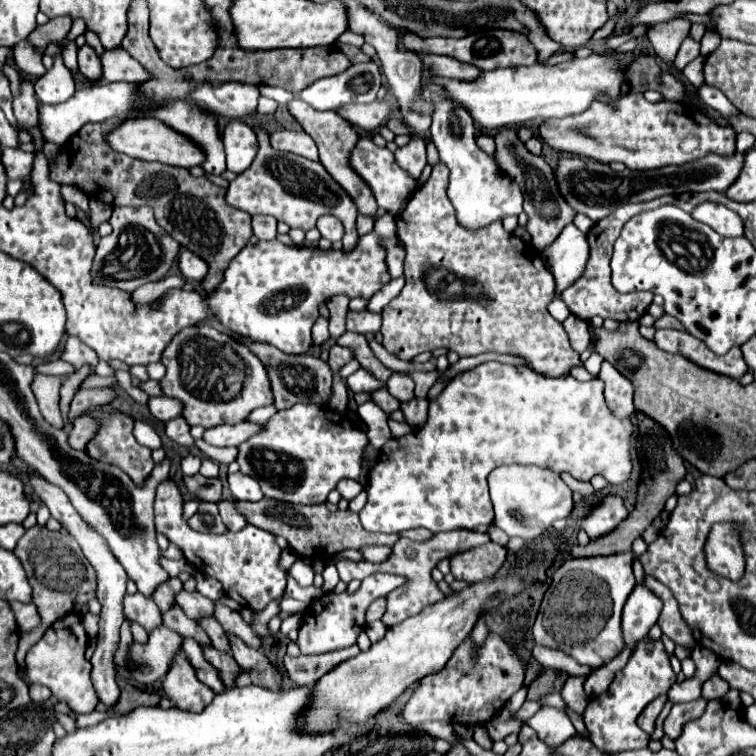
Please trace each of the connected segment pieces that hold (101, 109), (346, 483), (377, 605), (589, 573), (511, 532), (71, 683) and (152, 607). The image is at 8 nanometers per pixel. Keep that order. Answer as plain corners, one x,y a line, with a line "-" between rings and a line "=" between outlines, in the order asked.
108,83
108,85
80,87
66,103
40,105
38,107
38,127
46,141
64,145
86,123
100,123
108,117
132,117
132,109
136,105
142,105
142,101
136,97
134,87
136,85
132,85
132,83
=
343,479
338,483
338,487
336,487
338,491
340,491
340,495
344,497
344,499
354,499
360,491
362,491
362,485
358,483
358,481
354,481
352,479
=
376,599
376,601
368,607
368,611
366,611
366,621
368,621
368,623
378,621
378,619
382,617
382,613
384,613
384,599
=
618,553
606,557
580,557
564,561
552,577
548,591
544,593
532,635
536,645
560,649
574,657
580,665
598,669
612,661
620,649
624,649
622,637
622,605
612,595
630,595
636,585
632,573
634,553
=
502,465
488,477
490,497
494,503
494,525
500,527
508,537
522,537
532,541
542,535
556,519
568,517
572,511
572,489
550,469
536,465
=
70,613
68,617
62,617
52,627
48,627
42,639
26,655
30,681
46,685
58,701
64,701
72,709
72,713
92,713
98,705
98,695
90,681
90,661
84,657
86,645
88,635
82,627
80,615
=
140,593
136,595
128,595
124,597
124,613
130,621
136,621
140,623
146,631
152,631
156,627
162,625
162,613
158,609
158,605
148,599
148,597
142,597

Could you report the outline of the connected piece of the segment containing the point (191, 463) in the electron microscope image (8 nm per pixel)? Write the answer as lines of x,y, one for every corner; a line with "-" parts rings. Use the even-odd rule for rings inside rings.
186,455
182,459
182,473
184,475
194,475
200,469
200,457
196,455

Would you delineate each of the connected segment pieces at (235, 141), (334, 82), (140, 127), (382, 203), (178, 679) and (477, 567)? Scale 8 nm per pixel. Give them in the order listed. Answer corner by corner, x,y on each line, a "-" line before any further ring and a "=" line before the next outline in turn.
230,121
224,127
222,143
226,149
226,165
234,173
248,169
256,155
256,135
246,121
=
376,61
354,63
334,77
324,77
304,89
300,99
318,111
336,109
348,103
372,103
382,85
382,71
=
156,117
124,121
118,129
114,129
108,135
108,141
110,141
112,149
116,149
120,153
126,153
130,157
142,159
142,161
160,161
160,163
166,163
166,165
186,167
186,169
202,165
206,161
206,153
204,153
204,149
198,143
194,143
192,139
188,139
182,133
178,133
168,123
164,123
164,121
156,119
=
362,137
356,145
356,149
352,151
352,169
356,169
356,173
360,173
360,177
364,177
364,181
368,181
368,185
374,191
374,197
378,201
378,207
382,207
386,213
390,213
392,217
400,215
404,211
404,205
408,203
408,197
414,193
416,189
416,181
410,179
394,161
394,155
384,147
376,147
372,143
372,139
=
184,651
178,653
164,679
164,693
176,707
186,711
202,711
216,695
210,687
198,681
188,657
184,657
=
490,541
480,547
456,553
450,559
450,571
456,579
478,583
496,575
496,571
506,563
508,549

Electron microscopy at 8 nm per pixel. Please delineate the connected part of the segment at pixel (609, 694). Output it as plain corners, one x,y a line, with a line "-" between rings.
644,637
640,645
636,647
634,655
630,657
628,665
616,673
610,687
596,697
598,705
588,705
584,711
584,721
590,731
592,743
602,749
604,753
616,753
626,749
640,749
646,747
650,737
636,725
636,717
640,711
658,695
666,693
670,685
676,681
676,673
670,667
668,653
662,645
662,641
654,641
650,637

